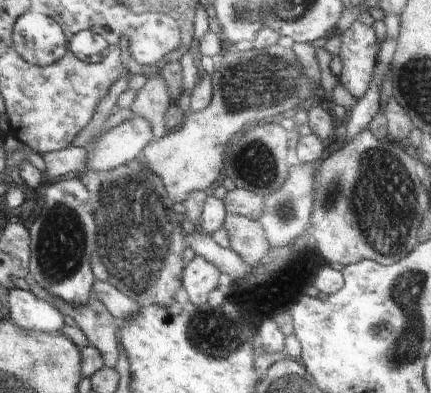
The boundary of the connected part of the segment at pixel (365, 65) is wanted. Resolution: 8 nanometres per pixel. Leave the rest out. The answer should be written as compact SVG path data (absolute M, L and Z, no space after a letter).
M357 20L342 32L341 40L338 55L343 62L343 69L338 81L359 100L369 90L376 70L377 36L373 25Z

